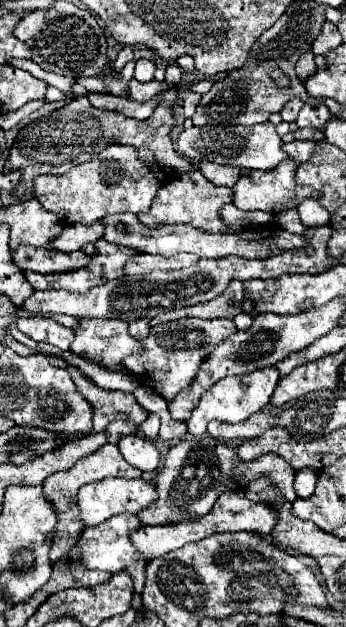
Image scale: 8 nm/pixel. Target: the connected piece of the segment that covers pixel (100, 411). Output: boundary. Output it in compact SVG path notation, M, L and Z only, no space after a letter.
M70 367L70 375L76 383L78 393L92 405L94 411L94 431L104 431L106 425L114 419L122 419L122 421L130 421L134 425L142 425L148 417L148 411L144 411L134 395L124 393L124 391L104 391L100 387L96 387L92 381L88 381L86 377L82 377L78 373L78 369Z

